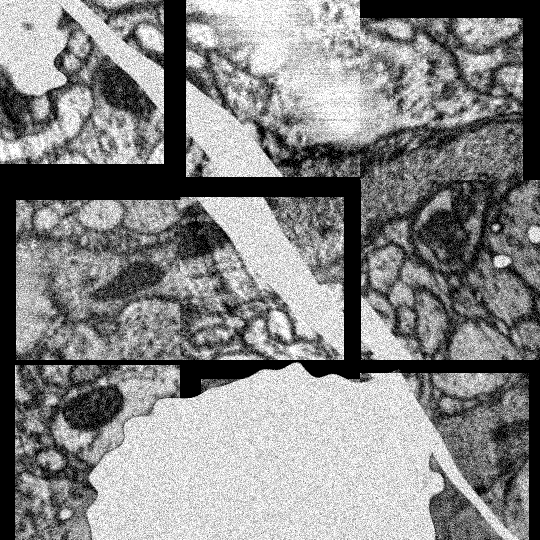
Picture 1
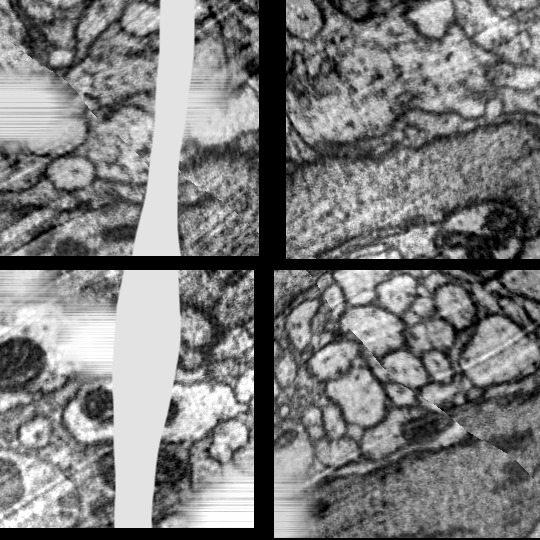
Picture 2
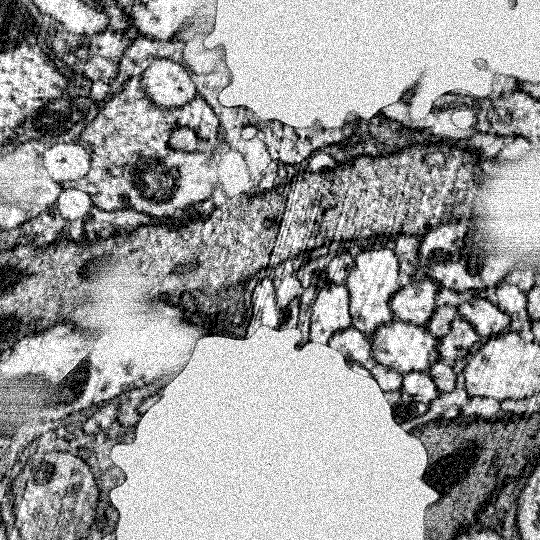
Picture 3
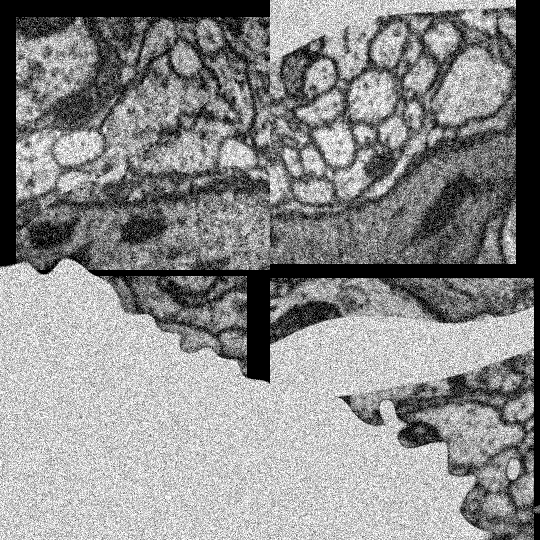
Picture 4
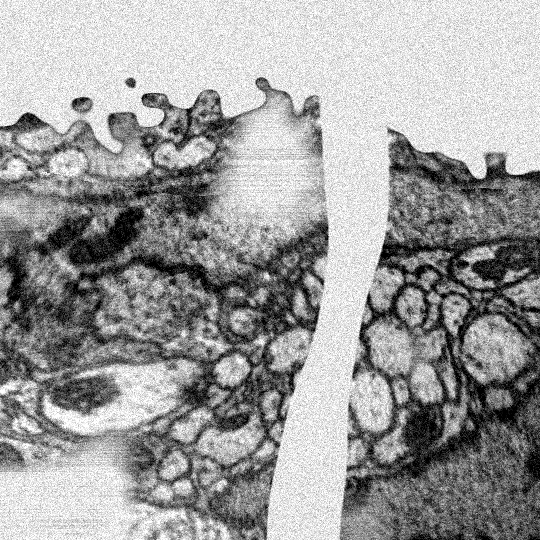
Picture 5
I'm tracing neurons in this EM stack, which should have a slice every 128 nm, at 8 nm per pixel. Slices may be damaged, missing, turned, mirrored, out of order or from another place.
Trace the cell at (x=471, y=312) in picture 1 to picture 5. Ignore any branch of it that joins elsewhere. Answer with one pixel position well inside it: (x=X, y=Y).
(x=499, y=304)

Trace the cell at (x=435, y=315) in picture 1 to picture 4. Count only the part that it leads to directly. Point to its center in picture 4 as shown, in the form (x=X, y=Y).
(x=441, y=38)

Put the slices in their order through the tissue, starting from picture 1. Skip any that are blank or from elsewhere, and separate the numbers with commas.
1, 5, 2, 4, 3

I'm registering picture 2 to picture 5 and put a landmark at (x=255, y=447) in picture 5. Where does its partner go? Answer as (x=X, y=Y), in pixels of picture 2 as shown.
(x=298, y=469)

